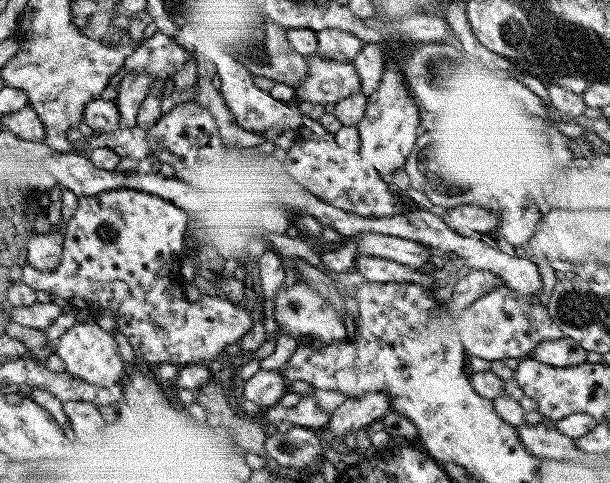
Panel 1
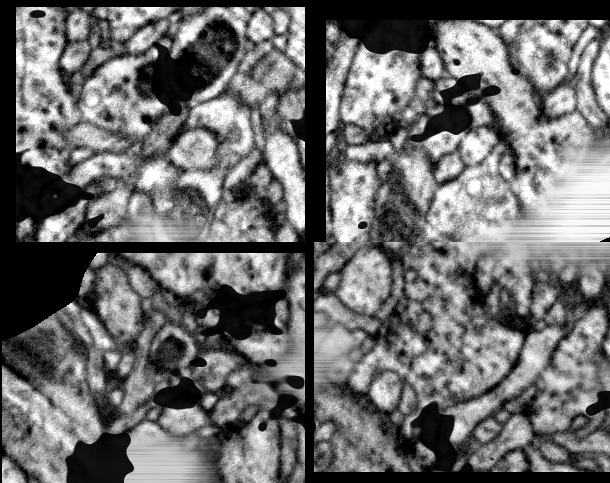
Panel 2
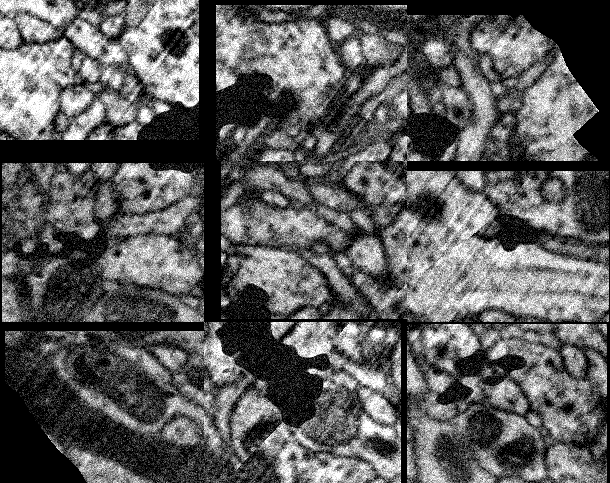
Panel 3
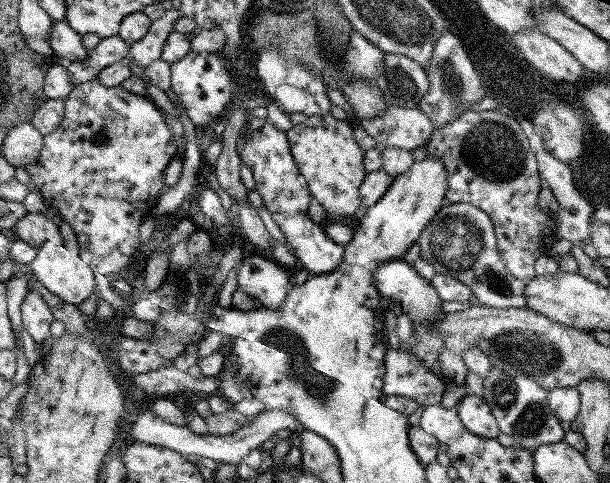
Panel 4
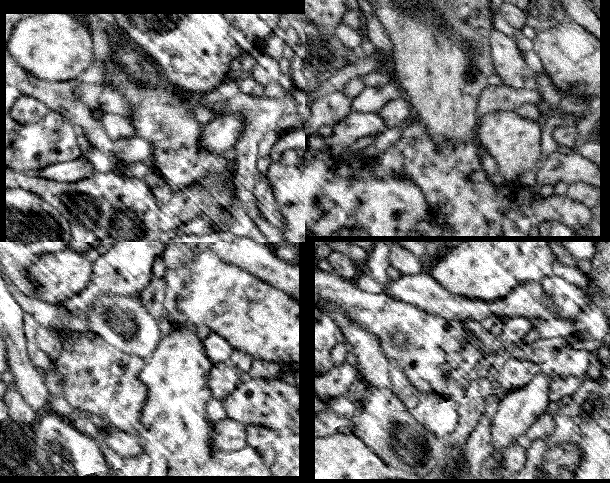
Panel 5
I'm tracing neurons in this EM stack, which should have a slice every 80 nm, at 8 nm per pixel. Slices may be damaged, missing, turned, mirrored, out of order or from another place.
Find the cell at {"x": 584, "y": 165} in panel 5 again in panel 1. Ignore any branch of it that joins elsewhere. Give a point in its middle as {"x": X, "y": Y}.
{"x": 40, "y": 316}

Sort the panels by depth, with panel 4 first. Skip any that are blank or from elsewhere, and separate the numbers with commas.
4, 3, 1, 2, 5

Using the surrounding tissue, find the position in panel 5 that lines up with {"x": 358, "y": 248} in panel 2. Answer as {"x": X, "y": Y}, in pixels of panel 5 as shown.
{"x": 492, "y": 102}

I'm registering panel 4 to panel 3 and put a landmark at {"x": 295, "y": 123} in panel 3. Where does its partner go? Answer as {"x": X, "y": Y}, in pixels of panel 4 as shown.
{"x": 176, "y": 224}

